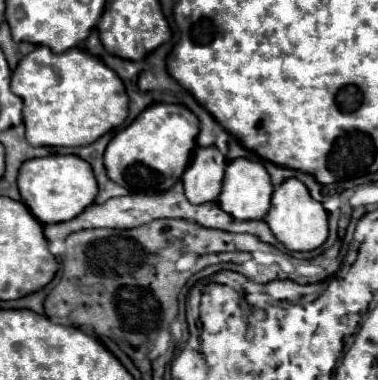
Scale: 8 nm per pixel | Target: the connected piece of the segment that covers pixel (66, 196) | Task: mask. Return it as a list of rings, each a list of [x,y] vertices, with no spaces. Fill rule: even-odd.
[[[49,155],[27,161],[27,165],[21,165],[19,169],[17,185],[25,205],[41,223],[69,221],[83,213],[83,209],[89,207],[97,197],[97,185],[91,173],[91,165],[87,165],[87,161],[77,155]]]

